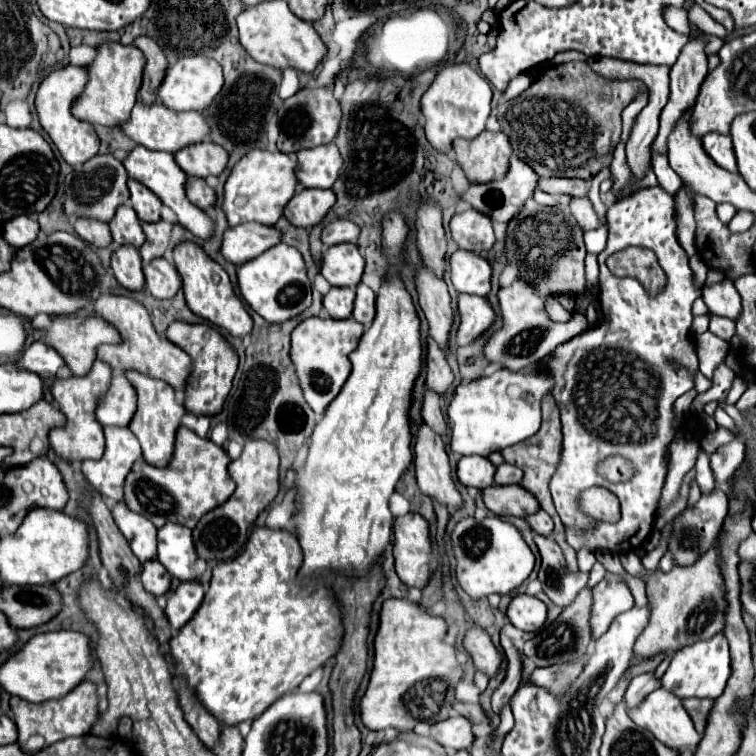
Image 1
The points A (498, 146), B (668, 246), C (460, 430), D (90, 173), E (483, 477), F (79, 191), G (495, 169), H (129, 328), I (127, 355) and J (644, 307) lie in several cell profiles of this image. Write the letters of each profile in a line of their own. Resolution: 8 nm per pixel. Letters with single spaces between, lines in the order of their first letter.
A G
B J
C
D F
E
H I

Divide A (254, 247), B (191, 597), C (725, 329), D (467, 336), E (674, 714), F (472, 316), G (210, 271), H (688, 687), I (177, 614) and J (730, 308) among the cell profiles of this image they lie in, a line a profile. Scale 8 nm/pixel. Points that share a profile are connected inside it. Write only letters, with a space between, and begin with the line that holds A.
A
B I
C
D F
E
G
H
J

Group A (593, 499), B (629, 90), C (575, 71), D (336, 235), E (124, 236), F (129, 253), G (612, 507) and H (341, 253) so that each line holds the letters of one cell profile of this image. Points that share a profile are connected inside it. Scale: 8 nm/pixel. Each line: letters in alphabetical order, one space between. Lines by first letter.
A G
B C
D
E
F
H

